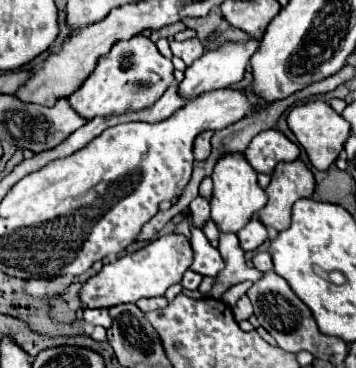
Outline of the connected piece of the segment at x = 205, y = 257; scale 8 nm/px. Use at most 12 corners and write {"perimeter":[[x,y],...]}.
{"perimeter":[[190,223],[194,265],[202,275],[216,275],[226,267],[222,255],[210,245],[202,229]]}

